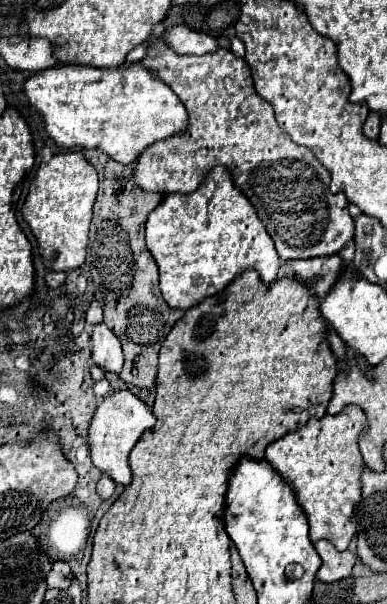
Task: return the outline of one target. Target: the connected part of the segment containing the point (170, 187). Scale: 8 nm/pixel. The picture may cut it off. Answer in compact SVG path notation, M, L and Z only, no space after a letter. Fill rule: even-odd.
M151 35L141 65L171 87L171 91L181 99L189 115L185 131L155 141L137 157L133 167L133 181L143 191L161 193L161 195L171 195L171 193L187 195L197 189L213 167L223 165L233 175L235 187L239 187L239 191L247 195L247 199L255 207L281 259L287 261L287 259L311 259L311 257L335 255L347 243L353 241L355 223L349 215L347 209L349 201L345 193L331 193L329 171L313 157L313 153L307 147L293 143L287 137L287 133L279 129L271 105L265 99L261 99L253 89L251 69L245 59L235 57L227 49L217 49L205 55L179 55L165 45L163 37Z

